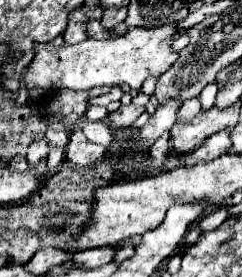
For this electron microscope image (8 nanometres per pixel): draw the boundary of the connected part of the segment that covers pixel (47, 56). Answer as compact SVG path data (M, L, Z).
M175 25L153 27L141 31L145 27L131 27L127 35L119 35L115 39L85 39L79 45L61 45L55 47L53 43L39 45L33 61L27 65L23 73L23 81L27 89L73 89L73 91L87 91L91 87L117 87L127 83L131 89L139 91L143 81L149 75L163 75L175 61L177 53L171 51L169 37L175 33Z

